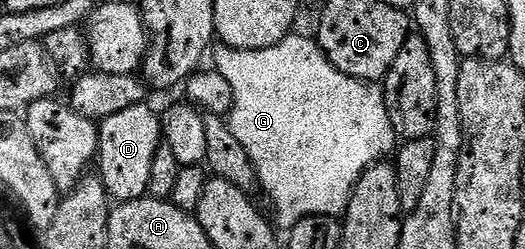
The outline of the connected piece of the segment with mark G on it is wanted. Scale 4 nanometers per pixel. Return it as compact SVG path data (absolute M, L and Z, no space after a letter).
M289 35L285 39L281 39L281 43L277 43L273 47L265 47L264 49L229 49L219 47L219 50L217 50L218 48L214 50L214 53L216 53L215 61L213 61L214 68L218 69L221 75L225 75L225 79L229 79L229 87L233 87L235 105L229 114L229 124L233 135L237 135L237 139L241 139L241 147L245 147L245 151L259 176L259 189L262 192L267 192L267 197L271 200L272 207L275 208L274 224L280 230L283 228L283 231L289 231L297 222L306 217L325 215L326 217L342 218L347 212L348 203L351 202L351 190L359 182L361 174L370 165L390 158L397 149L397 134L393 123L389 119L389 111L383 98L382 88L378 84L369 81L359 81L355 77L350 77L341 71L337 71L337 67L333 67L333 63L325 56L323 48L314 36L295 36Z

